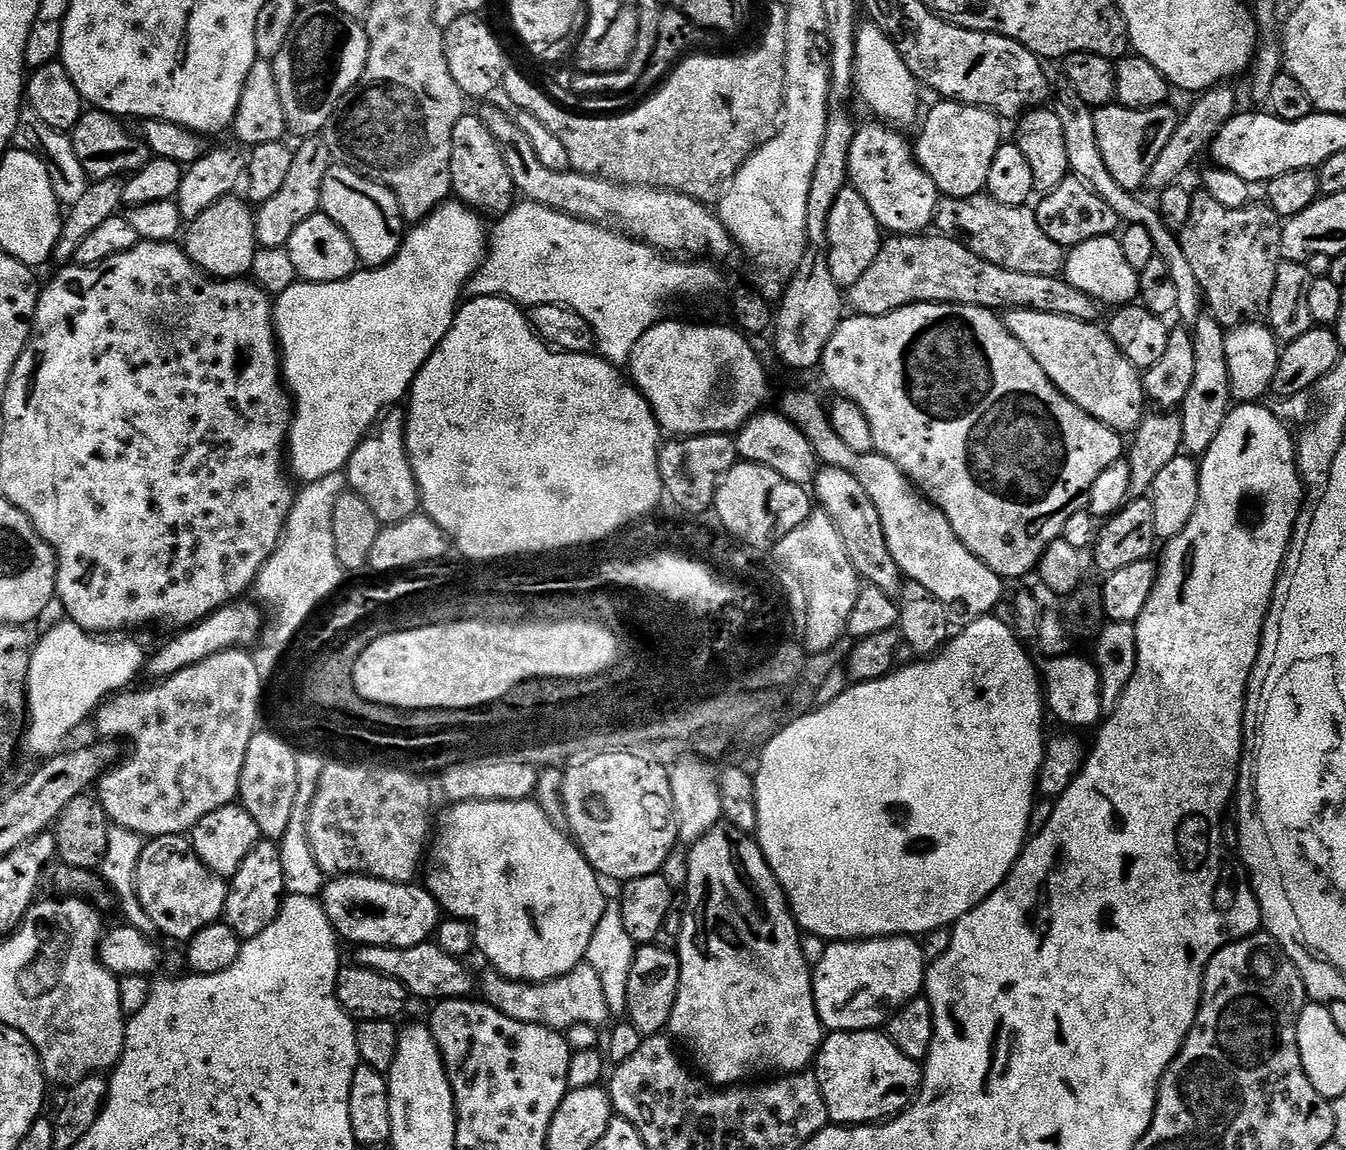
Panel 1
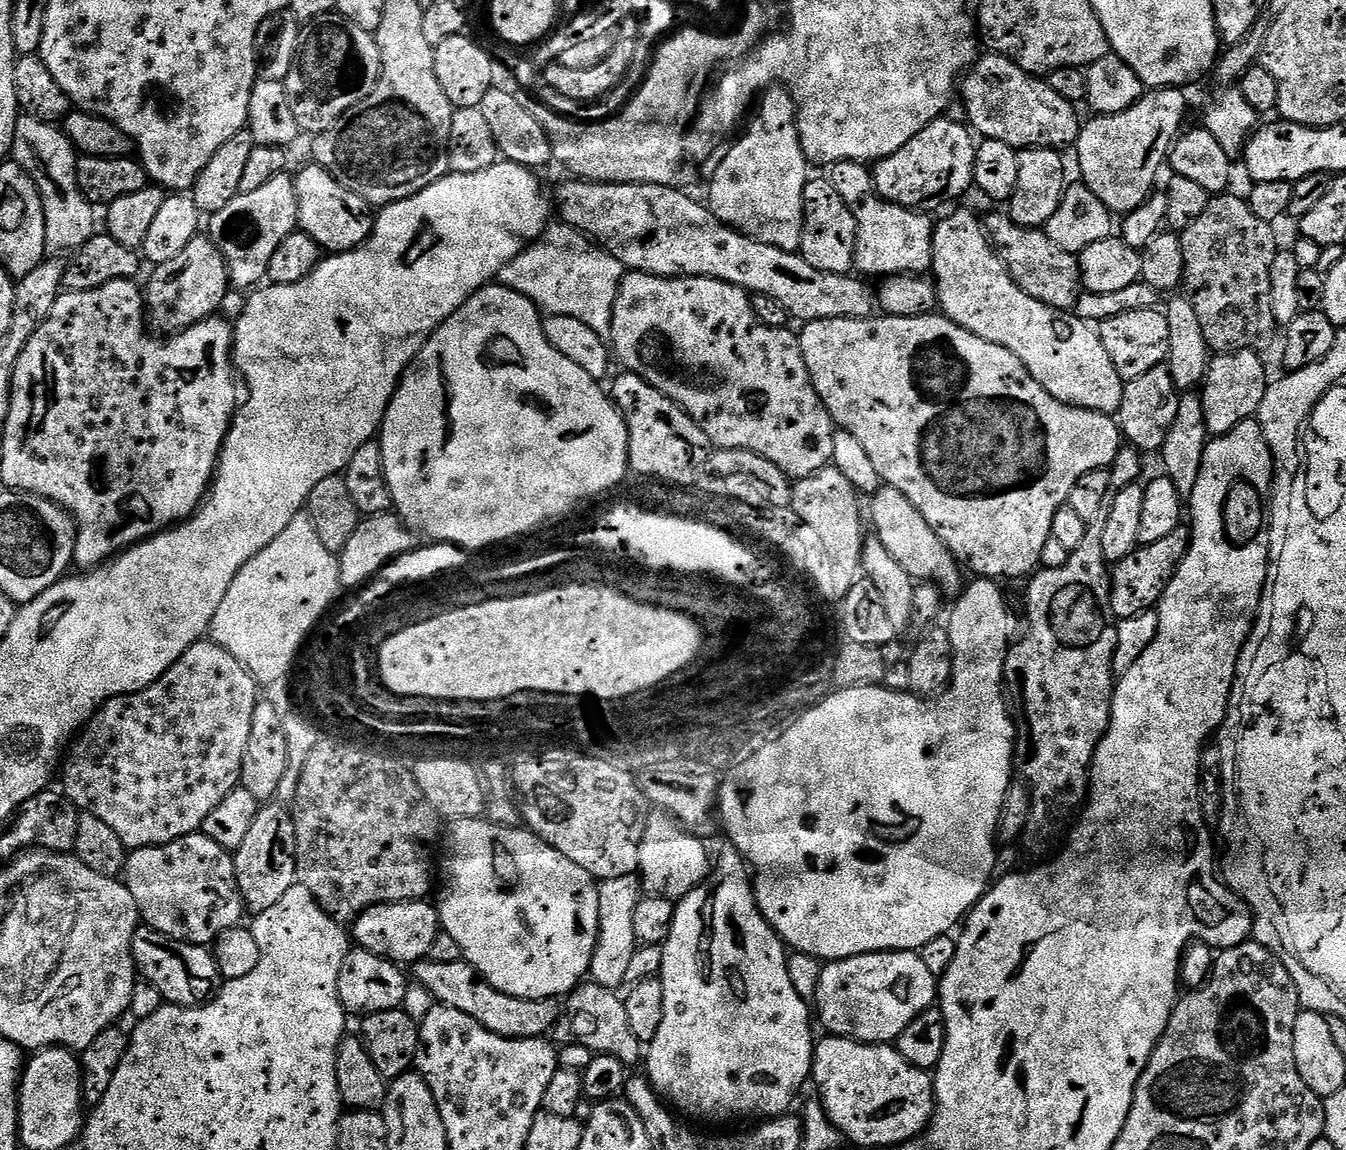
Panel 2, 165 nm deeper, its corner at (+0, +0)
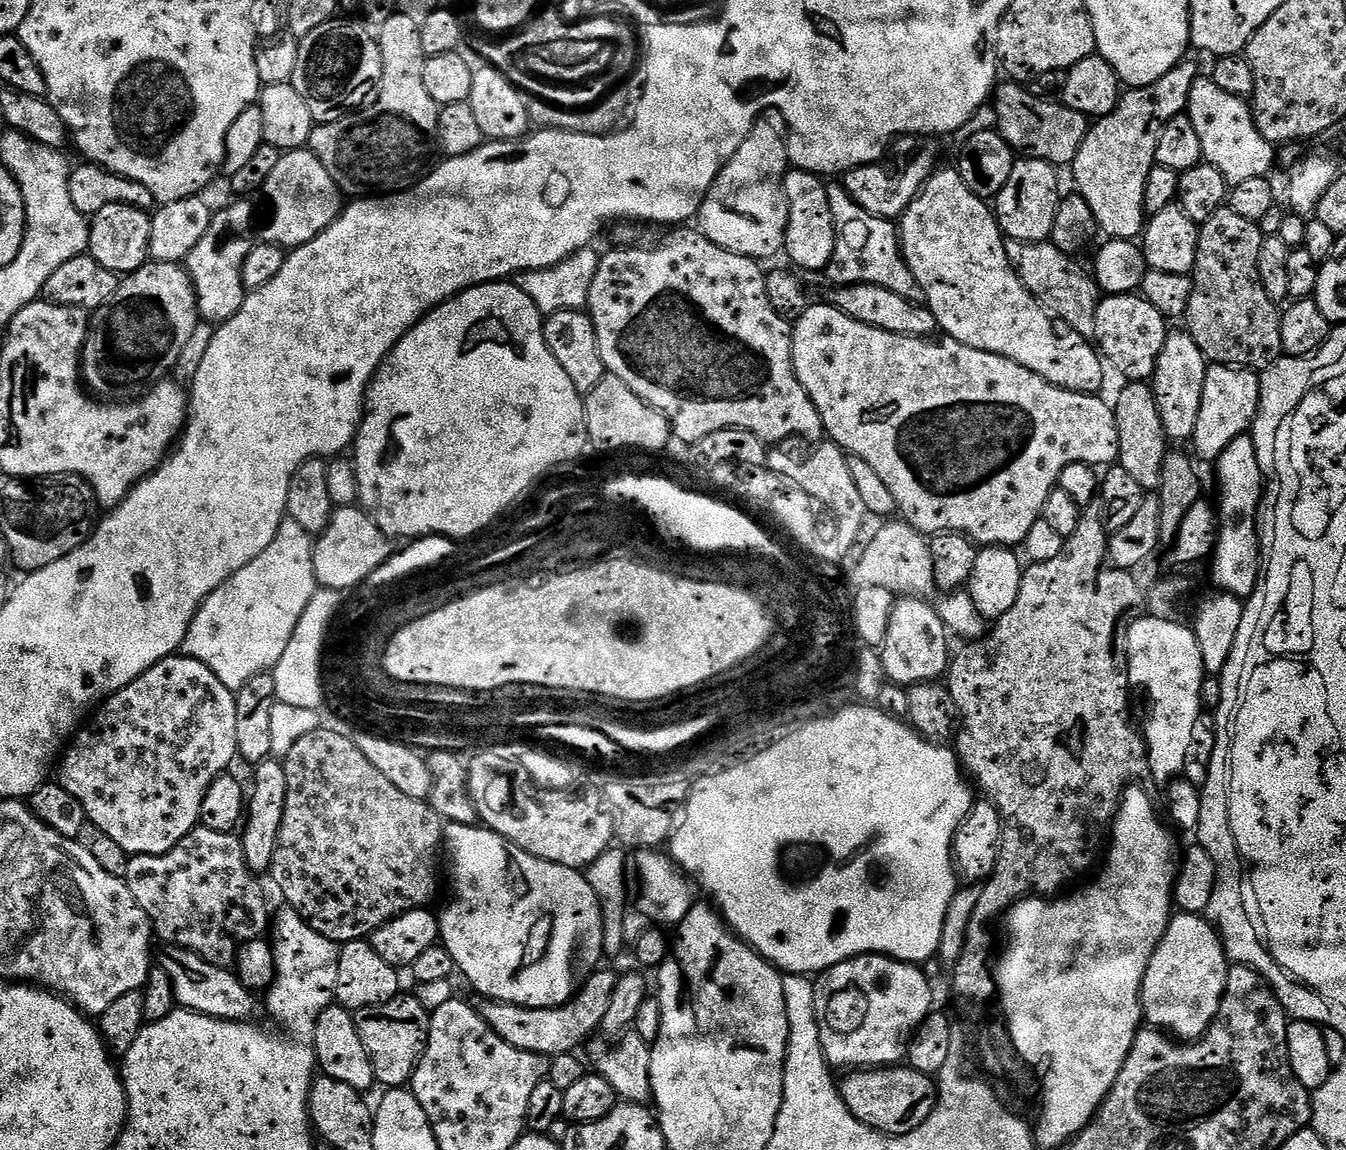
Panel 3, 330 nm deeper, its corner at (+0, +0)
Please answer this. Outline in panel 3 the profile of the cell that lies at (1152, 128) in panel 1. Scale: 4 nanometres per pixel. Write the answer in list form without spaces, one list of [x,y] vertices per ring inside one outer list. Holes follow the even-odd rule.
[[[1188,63],[1174,66],[1170,74],[1162,74],[1150,86],[1125,91],[1116,109],[1089,127],[1070,166],[1076,179],[1075,191],[1090,206],[1096,227],[1103,235],[1105,232],[1105,237],[1135,241],[1144,231],[1146,178],[1157,164],[1158,138],[1162,138],[1162,130],[1171,120],[1185,115],[1190,90],[1198,79],[1195,66]]]

